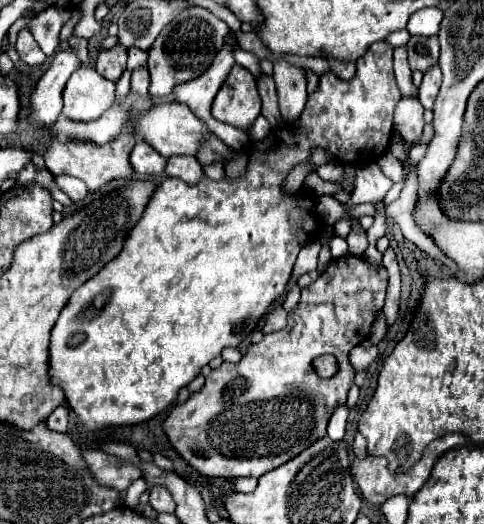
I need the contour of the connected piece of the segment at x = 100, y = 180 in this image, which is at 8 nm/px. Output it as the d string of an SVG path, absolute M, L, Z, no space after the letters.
M120 135L120 139L108 143L108 147L92 147L90 143L56 143L56 139L52 139L48 151L44 153L44 161L52 175L78 177L88 185L90 191L98 191L102 185L114 179L128 179L134 173L130 165L130 153L134 145L136 139L132 135Z

